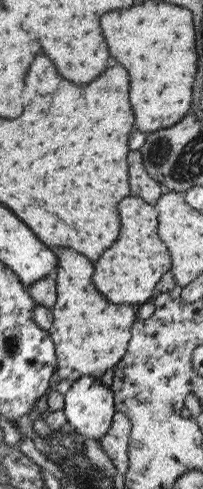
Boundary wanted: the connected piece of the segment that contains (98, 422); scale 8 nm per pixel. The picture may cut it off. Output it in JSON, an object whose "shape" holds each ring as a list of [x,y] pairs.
{"shape":[[[82,376],[76,378],[63,396],[63,409],[65,420],[69,426],[76,432],[76,439],[90,438],[97,442],[108,432],[112,417],[114,416],[114,402],[110,386],[106,388],[98,378]]]}

